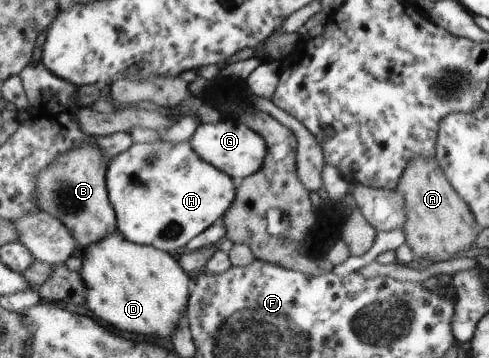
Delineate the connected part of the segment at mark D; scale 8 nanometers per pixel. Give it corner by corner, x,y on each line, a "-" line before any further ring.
115,231
110,237
103,238
102,242
94,243
84,251
83,267
80,274
86,283
86,305
93,317
109,327
117,329
119,333
135,333
149,339
157,337
171,337
179,327
184,311
190,303
190,293
193,289
193,279
169,252
155,249
129,241
121,232

